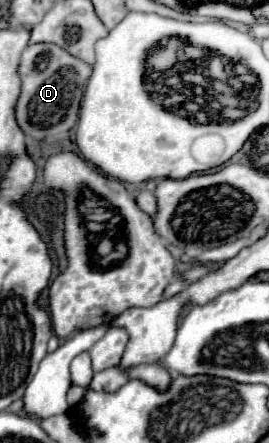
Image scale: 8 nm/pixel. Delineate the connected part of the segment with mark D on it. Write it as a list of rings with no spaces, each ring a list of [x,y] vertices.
[[[35,43],[29,45],[19,63],[19,75],[23,81],[21,97],[17,101],[17,123],[25,131],[25,135],[33,139],[45,139],[49,135],[57,135],[69,131],[77,123],[79,103],[85,91],[85,83],[93,67],[57,47],[53,43]]]

